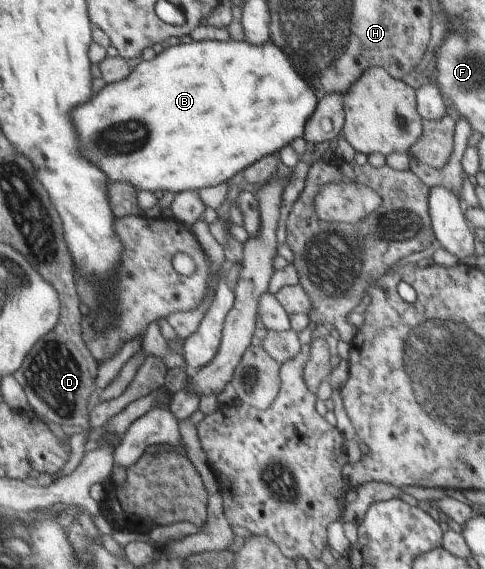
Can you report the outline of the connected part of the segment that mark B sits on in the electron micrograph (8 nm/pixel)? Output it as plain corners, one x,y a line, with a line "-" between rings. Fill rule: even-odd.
271,40
258,47
245,41
191,41
171,47
164,45
161,53
148,61
139,62
125,78
104,85
95,94
95,98
89,98
83,106
79,106
79,110
71,110
71,122
75,126
75,132
79,134
79,146
81,146
83,158
87,158
91,164
99,166
103,170
103,174
107,174
107,180
130,184
135,192
146,190
153,193
159,190
159,192
172,192
176,195
182,191
198,191
199,188
227,182
231,176
256,160
278,152
285,145
289,145
294,138
302,136
310,114
317,108
317,102
318,100
306,80
305,82
301,80
297,63
287,61
282,50

